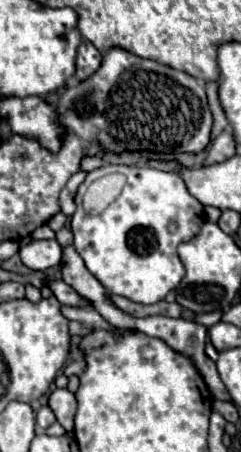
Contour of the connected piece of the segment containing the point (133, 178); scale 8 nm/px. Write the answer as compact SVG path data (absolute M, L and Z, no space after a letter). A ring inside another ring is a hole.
M108 166L100 170L112 170L126 176L126 184L122 188L122 194L96 218L82 218L82 204L78 202L76 194L76 212L70 220L70 228L74 234L74 248L84 260L86 268L94 274L94 278L112 294L124 296L132 302L140 304L156 304L166 298L170 290L174 290L180 280L184 278L186 270L178 258L178 244L192 240L200 234L202 224L206 222L204 206L192 198L178 174L168 174L162 170L154 170L150 166Z

